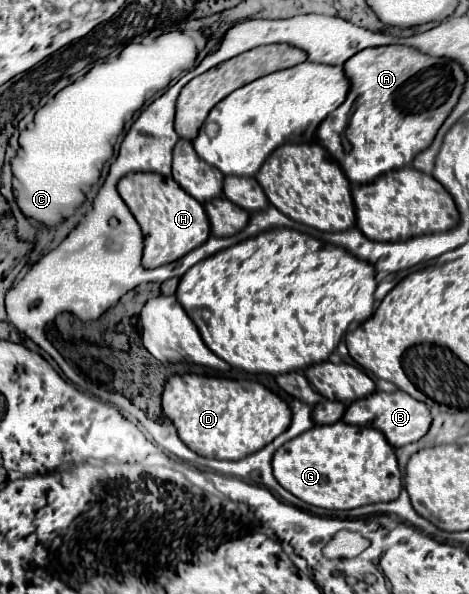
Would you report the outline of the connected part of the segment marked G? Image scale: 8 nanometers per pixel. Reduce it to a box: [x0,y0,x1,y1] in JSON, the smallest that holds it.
[272,422,402,510]

